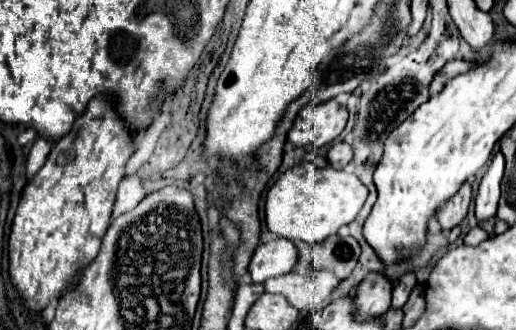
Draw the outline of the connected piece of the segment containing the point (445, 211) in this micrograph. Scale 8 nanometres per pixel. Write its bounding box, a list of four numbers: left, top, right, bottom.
[438,183,472,231]

